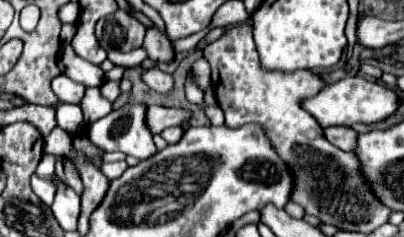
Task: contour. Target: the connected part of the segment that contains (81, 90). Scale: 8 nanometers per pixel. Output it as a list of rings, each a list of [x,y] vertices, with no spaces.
[[[59,75],[53,79],[53,91],[59,97],[61,103],[71,103],[71,105],[79,105],[83,95],[85,95],[85,85],[75,83],[73,79],[69,79],[67,75]]]

